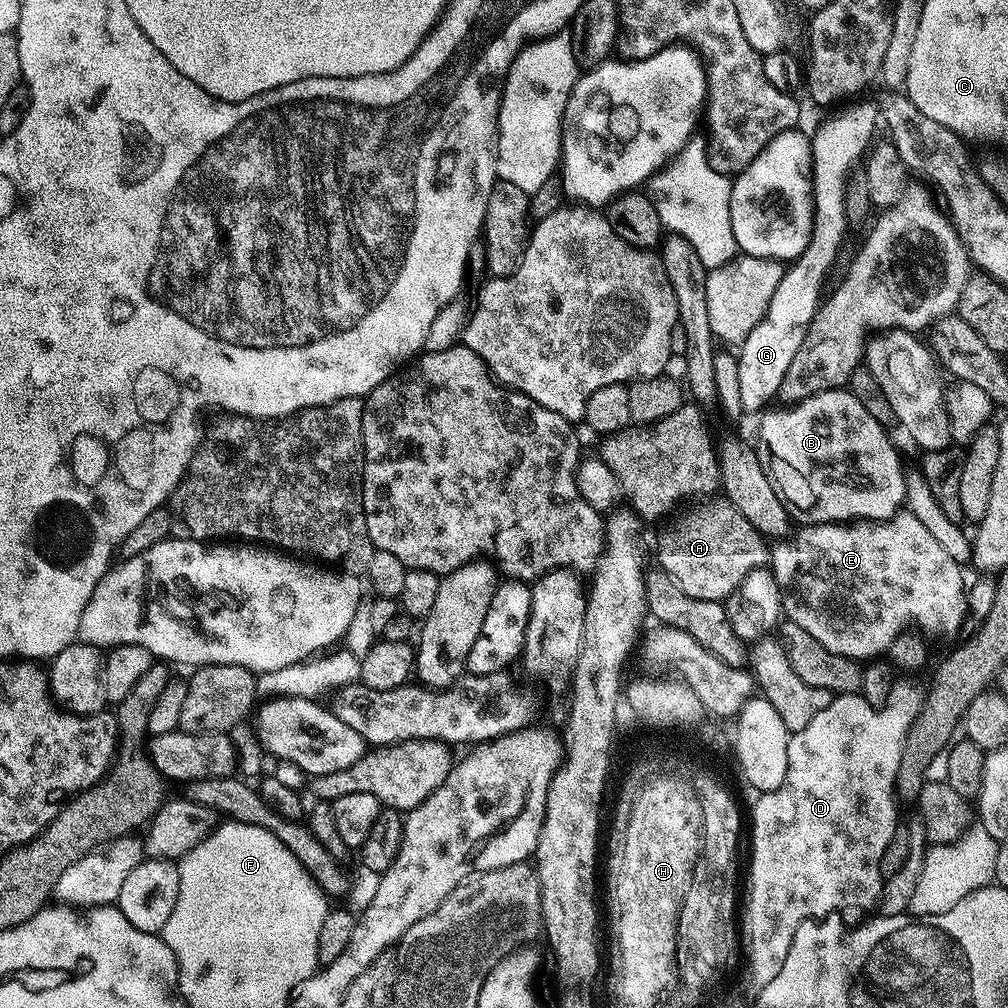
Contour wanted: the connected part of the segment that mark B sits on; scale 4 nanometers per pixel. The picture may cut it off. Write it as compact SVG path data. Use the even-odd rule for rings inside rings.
M832 388L829 392L819 392L783 410L785 412L765 411L760 421L765 425L765 436L777 455L788 460L810 482L820 500L815 513L819 523L888 520L901 511L905 503L905 465L900 465L900 456L891 438L884 433L887 432L885 425L876 421L874 414L870 414L870 410L854 398L851 390Z

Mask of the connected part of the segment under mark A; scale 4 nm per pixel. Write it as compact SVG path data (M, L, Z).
M716 498L696 502L701 504L686 509L661 534L656 544L656 556L660 559L659 567L690 598L724 602L739 589L750 570L769 563L770 548L764 545L765 537L739 513L731 501L712 499Z

